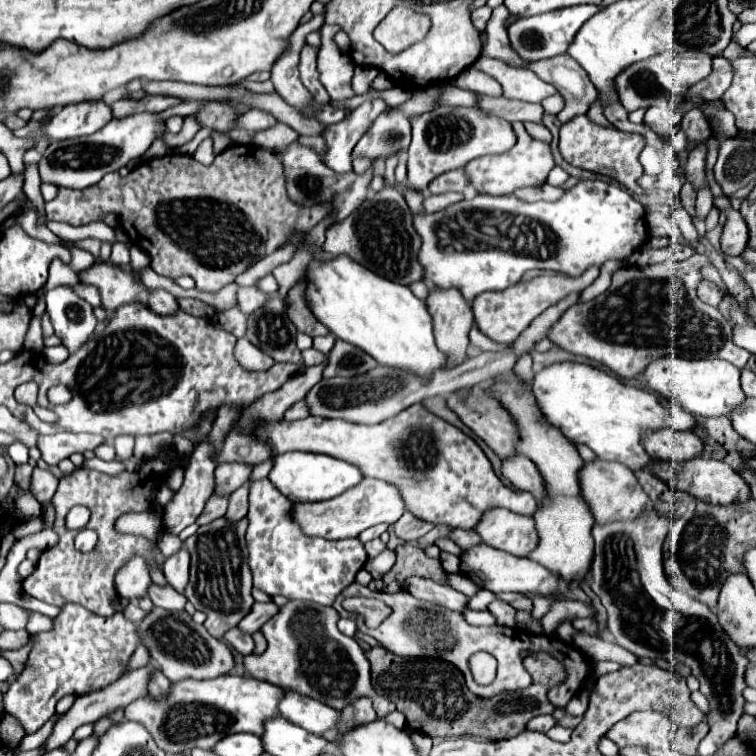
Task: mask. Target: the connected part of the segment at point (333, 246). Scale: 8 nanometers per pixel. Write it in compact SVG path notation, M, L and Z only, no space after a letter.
M382 188L372 198L364 200L346 220L332 224L326 230L326 242L322 248L330 256L348 254L368 270L408 286L424 276L424 270L418 264L420 236L414 232L410 216L404 196L396 188Z

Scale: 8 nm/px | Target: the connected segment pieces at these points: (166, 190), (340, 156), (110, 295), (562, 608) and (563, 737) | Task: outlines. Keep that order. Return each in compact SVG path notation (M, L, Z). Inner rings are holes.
M230 146L216 156L214 164L204 166L192 156L172 154L162 158L152 158L132 170L126 178L118 172L106 174L98 184L84 190L58 188L54 200L46 202L48 220L68 222L72 226L82 226L102 220L106 214L116 214L120 224L134 246L150 256L150 268L160 274L160 270L176 270L180 276L190 276L198 290L218 292L226 284L252 266L256 260L278 250L288 236L296 230L310 232L326 214L330 204L316 204L304 208L288 198L286 176L280 154L258 146Z
M382 98L366 100L350 114L348 120L326 126L324 140L326 140L328 152L324 162L328 164L328 168L340 174L346 174L352 170L352 150L356 142L386 108L388 104Z
M94 264L92 268L82 270L78 280L100 290L102 306L108 312L114 312L122 304L136 302L138 294L148 290L144 284L138 284L132 274L126 274L112 264Z
M560 600L550 606L550 610L542 616L540 626L546 636L554 636L558 626L562 622L572 622L576 618L592 616L592 610L584 602L574 602L574 600Z
M554 726L554 728L550 728L546 732L546 736L550 736L550 740L556 740L556 742L568 742L570 734L572 734L572 730L570 728L562 728L562 726Z

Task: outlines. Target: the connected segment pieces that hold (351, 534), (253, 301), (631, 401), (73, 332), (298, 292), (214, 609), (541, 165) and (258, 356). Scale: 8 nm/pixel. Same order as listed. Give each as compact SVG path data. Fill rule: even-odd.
M364 478L354 488L348 488L340 496L334 496L330 500L322 502L306 502L306 504L294 504L292 508L292 520L300 524L302 532L306 536L320 536L326 540L342 540L342 538L356 538L362 530L376 526L376 524L394 524L404 514L402 498L398 496L398 490L382 480Z
M250 286L250 288L240 288L236 292L236 306L240 306L240 310L244 314L254 312L254 308L260 308L266 302L266 294L260 292L258 288Z
M554 362L544 366L540 372L534 374L532 380L532 388L536 394L536 400L542 408L542 412L548 416L548 420L552 424L556 424L564 436L576 444L586 444L588 448L592 448L596 452L598 458L602 460L616 460L624 466L628 466L630 470L640 470L644 466L648 466L650 456L644 452L642 444L640 444L640 436L646 428L676 428L676 430L692 430L696 426L694 418L682 410L678 404L672 404L672 408L664 408L658 398L646 390L640 388L632 388L632 386L624 386L622 382L618 382L614 376L608 376L606 372L592 368L588 364L578 364L578 362Z
M56 286L46 292L46 310L50 314L54 334L62 340L70 354L78 352L96 328L92 306L78 298L68 286Z
M300 280L288 294L288 302L286 302L286 312L292 320L292 324L296 326L298 332L304 332L308 336L326 336L326 328L314 318L314 314L310 312L306 300L304 300L304 282Z
M220 518L220 520L206 524L206 526L200 526L198 532L186 540L186 548L192 554L192 564L190 564L190 582L186 586L184 596L194 604L196 610L206 612L208 620L204 622L204 626L216 638L222 638L230 628L238 626L238 622L250 612L250 608L254 604L254 598L250 594L252 574L250 574L250 568L246 564L246 540L244 540L246 528L248 528L248 518L240 520L238 524L226 524L226 520Z
M512 122L512 128L514 128L514 134L518 134L518 142L508 152L476 158L464 168L478 192L486 192L492 196L504 196L504 194L512 194L514 190L524 188L524 186L540 186L546 182L550 170L554 168L550 144L546 144L542 140L534 140L526 132L522 122Z
M238 338L236 348L234 348L234 358L236 362L246 368L246 370L266 370L274 364L274 360L264 354L262 350L258 350L254 344L250 344L246 338Z

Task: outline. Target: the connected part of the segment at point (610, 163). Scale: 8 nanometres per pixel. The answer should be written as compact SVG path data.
M576 116L574 120L562 124L560 128L560 154L562 158L576 166L596 174L610 176L618 180L632 194L648 194L648 190L640 188L638 178L644 174L644 168L638 160L638 152L646 146L646 140L640 134L620 132L616 128L602 128L590 122L588 116Z

